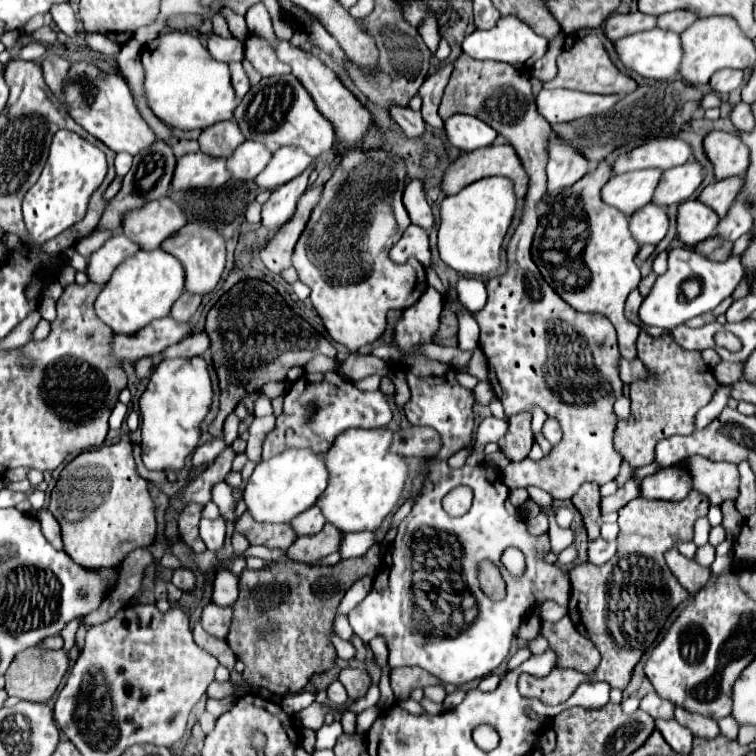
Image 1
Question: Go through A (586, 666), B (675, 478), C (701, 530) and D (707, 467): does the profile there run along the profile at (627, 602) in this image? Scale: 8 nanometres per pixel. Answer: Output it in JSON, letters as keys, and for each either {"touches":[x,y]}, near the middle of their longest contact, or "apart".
{"A":{"touches":[587,639]},"B":{"touches":[665,499]},"C":{"touches":[693,524]},"D":{"touches":[703,494]}}

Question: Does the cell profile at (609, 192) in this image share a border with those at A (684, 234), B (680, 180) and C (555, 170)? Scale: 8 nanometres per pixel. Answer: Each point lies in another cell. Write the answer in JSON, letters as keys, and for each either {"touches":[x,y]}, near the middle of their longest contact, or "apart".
{"A":"apart","B":{"touches":[655,186]},"C":"apart"}

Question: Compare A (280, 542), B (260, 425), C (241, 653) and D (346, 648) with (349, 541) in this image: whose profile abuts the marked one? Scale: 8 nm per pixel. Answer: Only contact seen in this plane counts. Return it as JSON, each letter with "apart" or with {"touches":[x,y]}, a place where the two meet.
{"A":"apart","B":"apart","C":{"touches":[360,555]},"D":"apart"}

